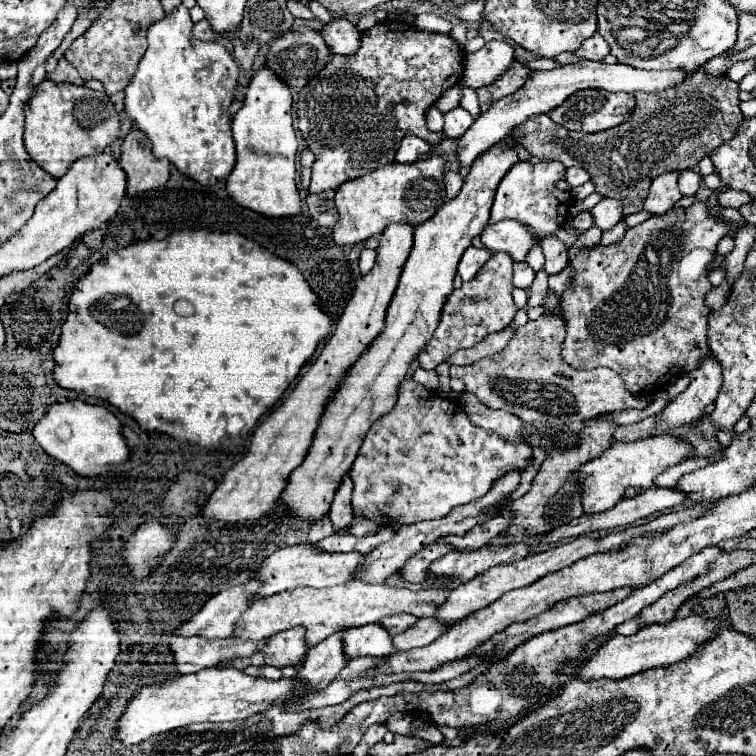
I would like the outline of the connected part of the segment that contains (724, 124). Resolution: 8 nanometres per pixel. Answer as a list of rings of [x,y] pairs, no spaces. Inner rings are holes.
[[[694,74],[688,82],[664,94],[642,94],[642,98],[636,98],[632,118],[610,130],[596,134],[572,132],[556,124],[548,114],[534,114],[518,124],[510,132],[510,138],[516,138],[516,142],[538,160],[558,160],[566,168],[586,168],[596,184],[596,192],[620,200],[626,216],[642,210],[648,188],[656,176],[694,168],[704,154],[710,154],[720,142],[732,138],[744,120],[738,104],[736,82],[728,80],[724,74],[712,78]]]

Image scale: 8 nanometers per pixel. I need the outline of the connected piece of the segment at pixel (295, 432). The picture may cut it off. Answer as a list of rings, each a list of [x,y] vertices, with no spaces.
[[[392,224],[388,226],[388,230],[384,230],[380,246],[376,248],[378,254],[376,266],[372,268],[370,274],[362,276],[360,286],[356,286],[352,300],[344,308],[340,322],[334,334],[326,340],[326,346],[320,352],[318,360],[302,376],[302,380],[282,402],[282,406],[276,408],[256,428],[244,458],[230,472],[226,472],[224,480],[216,486],[216,490],[212,492],[212,496],[208,498],[202,510],[202,516],[206,520],[250,522],[250,520],[260,520],[274,510],[280,492],[286,486],[288,474],[298,466],[298,462],[302,462],[304,452],[308,452],[308,446],[312,444],[312,434],[316,432],[316,418],[320,418],[320,410],[324,410],[324,398],[332,394],[332,386],[340,382],[344,370],[348,370],[348,366],[356,362],[358,354],[362,354],[370,346],[370,342],[382,332],[386,308],[394,296],[402,266],[412,250],[412,244],[414,244],[412,226]]]

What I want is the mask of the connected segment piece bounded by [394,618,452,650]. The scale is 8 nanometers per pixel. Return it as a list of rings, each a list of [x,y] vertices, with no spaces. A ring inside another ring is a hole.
[[[420,618],[406,632],[394,636],[394,648],[396,650],[412,650],[412,648],[428,646],[438,636],[442,636],[448,630],[448,626],[452,626],[452,624],[440,622],[438,618]]]

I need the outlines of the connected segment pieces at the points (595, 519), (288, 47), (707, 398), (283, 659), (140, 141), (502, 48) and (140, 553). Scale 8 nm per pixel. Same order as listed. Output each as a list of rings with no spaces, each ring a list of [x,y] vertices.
[[[654,486],[654,488],[648,488],[648,490],[642,490],[638,496],[634,498],[622,498],[616,506],[612,506],[610,510],[604,510],[604,512],[598,512],[598,514],[584,514],[580,518],[576,518],[576,522],[570,522],[568,526],[560,526],[552,532],[548,532],[542,542],[550,542],[550,544],[556,544],[564,538],[578,538],[578,536],[584,536],[584,534],[590,534],[590,532],[596,532],[596,530],[612,530],[612,528],[620,528],[620,526],[630,526],[634,524],[636,520],[640,518],[646,518],[654,512],[660,512],[660,510],[666,510],[666,508],[672,508],[672,506],[678,506],[678,504],[686,504],[690,500],[690,496],[678,488],[662,488],[662,486]]]
[[[300,26],[296,30],[290,30],[288,34],[280,36],[272,44],[272,48],[266,56],[266,62],[290,88],[302,88],[330,62],[330,56],[332,56],[332,48],[324,42],[322,32],[308,28],[308,26]]]
[[[706,356],[698,368],[688,372],[690,386],[672,404],[658,414],[658,426],[652,434],[668,434],[672,428],[700,420],[702,410],[716,400],[722,382],[722,368],[716,356]]]
[[[296,626],[292,630],[272,636],[270,642],[264,648],[260,648],[254,656],[236,658],[230,664],[238,670],[242,670],[244,666],[250,666],[250,664],[256,664],[256,666],[270,664],[270,666],[280,666],[280,668],[282,666],[298,666],[304,662],[306,652],[308,652],[306,630],[304,630],[304,626]]]
[[[132,128],[122,140],[120,166],[128,176],[128,196],[136,198],[142,192],[160,188],[170,178],[170,162],[152,156],[148,138]]]
[[[486,42],[478,52],[468,54],[464,62],[464,80],[472,88],[494,82],[514,62],[514,48],[508,42]]]
[[[152,518],[132,534],[124,546],[124,560],[130,566],[136,578],[148,576],[148,572],[160,564],[162,556],[172,548],[174,536],[170,530],[158,520]]]

